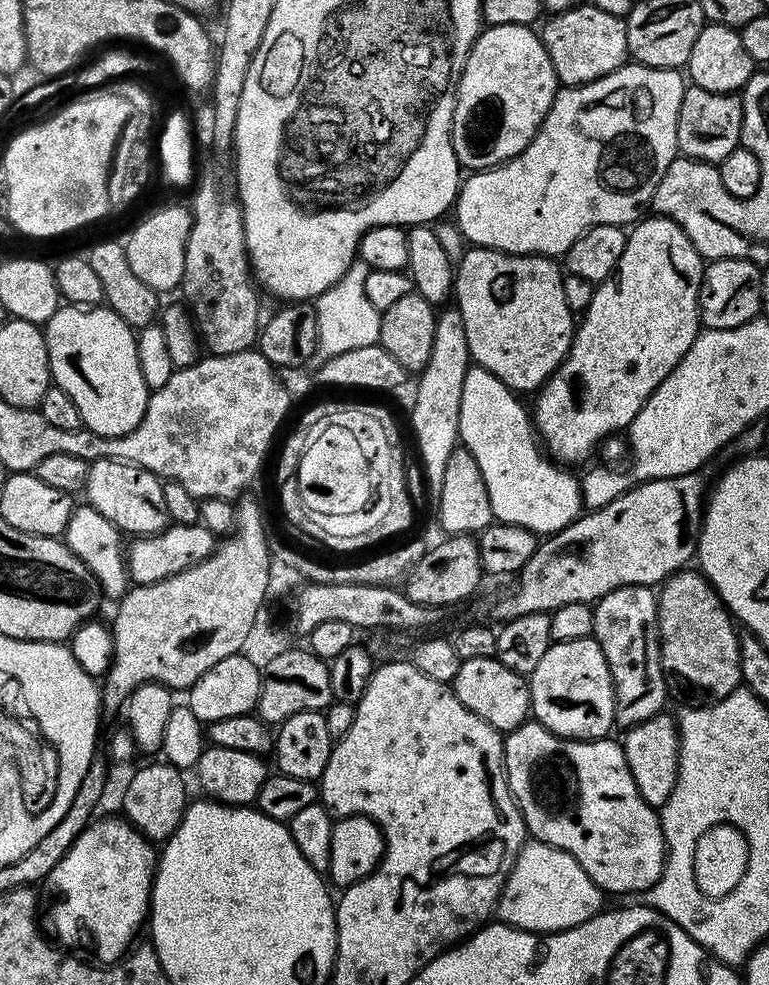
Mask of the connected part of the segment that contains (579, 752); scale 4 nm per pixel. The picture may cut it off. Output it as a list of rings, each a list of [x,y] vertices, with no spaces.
[[[525,722],[512,732],[504,736],[504,769],[508,775],[508,785],[512,791],[512,797],[516,800],[516,807],[520,809],[524,819],[524,827],[527,835],[533,840],[540,840],[543,844],[552,844],[556,848],[566,850],[590,874],[590,878],[605,893],[611,892],[644,892],[647,893],[660,881],[660,875],[664,872],[664,857],[666,849],[664,846],[664,831],[660,825],[660,817],[657,809],[650,805],[638,794],[638,786],[628,769],[628,763],[624,757],[623,747],[616,744],[612,738],[602,740],[566,740],[563,736],[556,736],[548,728],[542,727],[535,722]]]

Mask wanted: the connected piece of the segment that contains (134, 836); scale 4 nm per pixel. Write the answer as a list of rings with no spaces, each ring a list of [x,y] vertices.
[[[104,814],[93,819],[88,827],[78,834],[70,850],[54,866],[46,881],[47,887],[52,887],[56,901],[52,904],[52,928],[56,931],[55,939],[61,945],[84,944],[89,940],[96,951],[95,959],[105,965],[116,963],[124,957],[125,952],[133,947],[132,939],[140,927],[145,927],[150,916],[152,902],[152,880],[156,876],[158,852],[153,841],[145,838],[142,833],[116,814]]]

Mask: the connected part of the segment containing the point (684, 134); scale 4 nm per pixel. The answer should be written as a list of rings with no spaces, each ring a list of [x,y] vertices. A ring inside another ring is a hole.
[[[695,86],[685,87],[682,106],[678,114],[679,155],[692,160],[705,160],[712,166],[719,165],[736,148],[741,147],[740,127],[744,102],[739,95],[726,92],[711,92]]]

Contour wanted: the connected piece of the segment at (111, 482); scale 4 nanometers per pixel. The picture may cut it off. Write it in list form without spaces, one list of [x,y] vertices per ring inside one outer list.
[[[93,460],[88,465],[88,477],[84,483],[83,495],[87,503],[91,504],[94,510],[98,510],[98,514],[102,514],[102,518],[109,520],[112,525],[120,529],[121,533],[128,535],[129,532],[129,537],[139,538],[153,536],[155,532],[167,528],[170,523],[166,514],[166,502],[162,499],[163,489],[161,477],[144,468],[124,464],[121,460]]]

